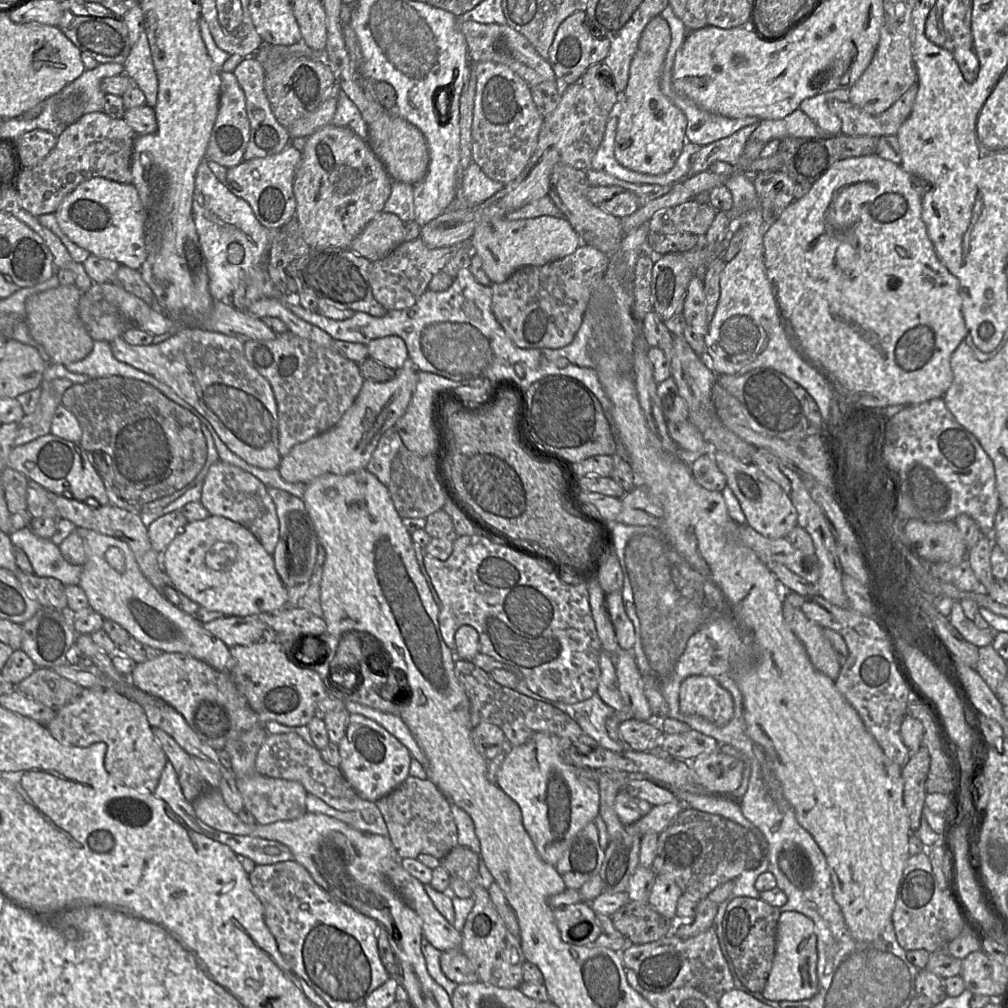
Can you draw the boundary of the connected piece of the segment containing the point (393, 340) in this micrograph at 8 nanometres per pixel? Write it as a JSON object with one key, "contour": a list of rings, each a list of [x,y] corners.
{"contour":[[[389,335],[373,339],[367,348],[372,359],[396,371],[409,363],[405,342],[399,336]]]}

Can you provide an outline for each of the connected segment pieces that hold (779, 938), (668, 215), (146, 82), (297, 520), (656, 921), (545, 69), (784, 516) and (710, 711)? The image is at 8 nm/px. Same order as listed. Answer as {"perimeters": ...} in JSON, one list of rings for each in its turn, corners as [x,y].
{"perimeters":[[[[796,911],[781,912],[776,928],[776,948],[763,997],[772,1001],[799,1001],[818,992],[817,937],[813,921]]],[[[688,201],[674,207],[661,209],[647,222],[650,233],[690,233],[705,235],[717,211],[709,204]]],[[[143,31],[123,64],[124,73],[143,91],[146,105],[154,108],[158,96],[158,79],[151,57],[147,34]]],[[[266,487],[273,500],[279,520],[279,540],[273,558],[276,571],[287,591],[288,606],[297,606],[305,595],[312,577],[318,551],[318,538],[302,499],[273,487]]],[[[631,900],[614,912],[611,920],[629,944],[657,941],[671,934],[676,922],[658,913],[648,902]]],[[[473,21],[459,23],[468,46],[471,63],[495,62],[508,66],[529,86],[542,82],[556,82],[555,72],[548,60],[543,59],[529,40],[507,24],[482,24]]],[[[711,448],[710,451],[715,464],[725,475],[728,487],[739,501],[746,524],[765,537],[787,538],[789,532],[797,525],[798,515],[783,489],[753,463],[742,462],[723,451]]],[[[692,675],[684,679],[679,690],[679,708],[684,715],[696,715],[722,726],[733,716],[731,694],[713,677]]]]}

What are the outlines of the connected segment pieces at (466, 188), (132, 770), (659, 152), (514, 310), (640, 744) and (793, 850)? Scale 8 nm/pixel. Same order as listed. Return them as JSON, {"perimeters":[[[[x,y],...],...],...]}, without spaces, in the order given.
{"perimeters":[[[[471,162],[460,180],[460,195],[468,205],[474,206],[503,187],[503,183],[489,178],[475,162]]],[[[84,688],[77,699],[57,711],[46,727],[63,745],[85,748],[104,742],[107,745],[104,757],[106,771],[129,788],[153,794],[168,762],[143,708],[110,688]]],[[[660,15],[652,18],[639,39],[617,117],[615,159],[625,168],[643,174],[667,173],[675,165],[684,146],[687,118],[660,88],[662,66],[670,44],[671,32],[667,21]]],[[[581,244],[572,254],[542,266],[524,267],[507,281],[492,284],[492,311],[519,348],[557,349],[569,345],[581,326],[595,285],[603,278],[610,256]]],[[[630,718],[619,723],[619,739],[635,751],[660,749],[665,733],[647,721]]],[[[785,843],[778,855],[778,865],[789,881],[799,889],[808,889],[813,882],[813,867],[805,851],[794,843]]]]}

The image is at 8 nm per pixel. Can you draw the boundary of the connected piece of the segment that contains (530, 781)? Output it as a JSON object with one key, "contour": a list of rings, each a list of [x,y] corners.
{"contour":[[[537,733],[522,745],[508,746],[497,770],[496,785],[519,806],[523,826],[540,858],[554,867],[570,848],[577,834],[599,816],[600,795],[597,781],[593,776],[583,774],[582,769],[589,768],[578,768],[562,758],[555,737]]]}

